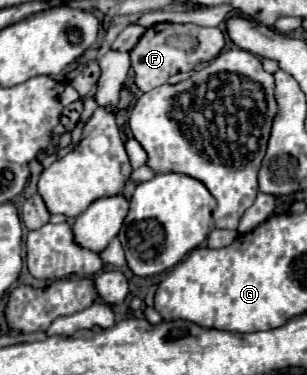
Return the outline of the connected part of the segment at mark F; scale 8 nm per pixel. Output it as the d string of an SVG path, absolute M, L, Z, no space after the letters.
M157 23L149 27L137 45L129 51L135 81L167 81L179 71L189 71L203 61L211 61L221 53L225 37L217 27L199 27L193 23Z

